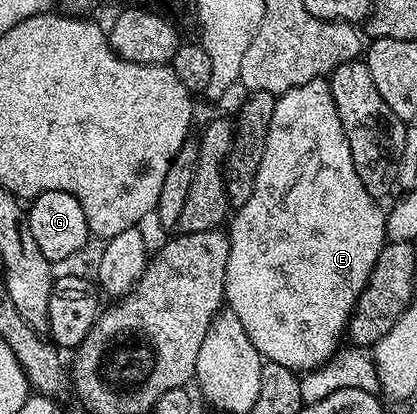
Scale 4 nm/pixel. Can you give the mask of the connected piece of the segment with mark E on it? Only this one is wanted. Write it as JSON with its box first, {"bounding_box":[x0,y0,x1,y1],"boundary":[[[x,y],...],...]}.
{"bounding_box":[226,77,386,372],"boundary":[[[318,77],[277,97],[254,192],[231,215],[226,226],[227,309],[242,320],[250,344],[258,348],[261,358],[297,372],[316,370],[337,355],[345,341],[352,311],[386,244],[385,211],[382,206],[380,210],[381,203],[366,192],[358,172],[354,172],[354,156],[350,156],[348,133],[342,128],[337,99],[334,90],[324,82],[327,81],[323,77]]]}

